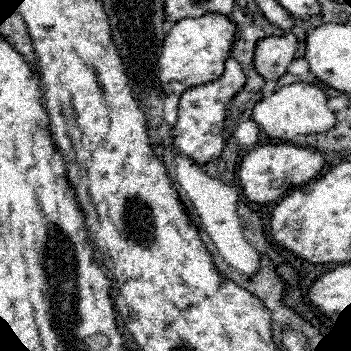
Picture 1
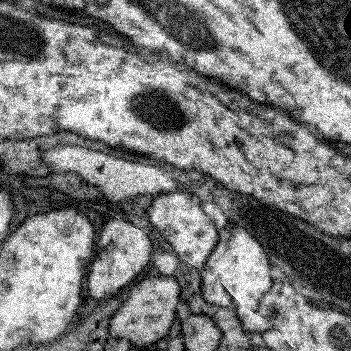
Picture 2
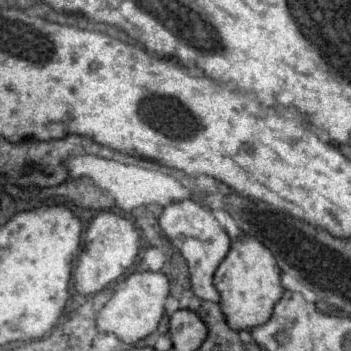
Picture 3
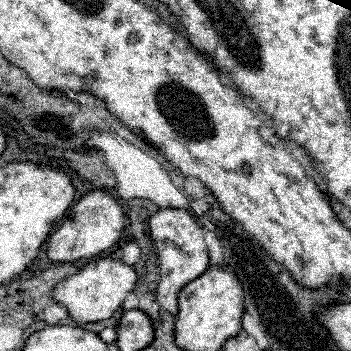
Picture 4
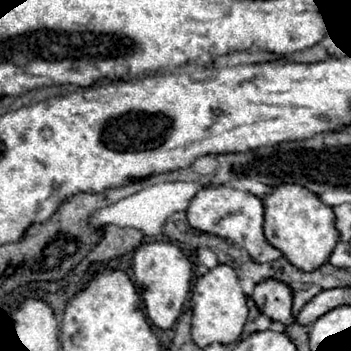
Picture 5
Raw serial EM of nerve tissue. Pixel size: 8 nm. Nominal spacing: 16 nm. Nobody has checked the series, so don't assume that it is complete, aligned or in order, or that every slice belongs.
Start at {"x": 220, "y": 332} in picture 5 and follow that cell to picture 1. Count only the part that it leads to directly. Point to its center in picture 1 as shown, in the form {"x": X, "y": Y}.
{"x": 286, "y": 112}

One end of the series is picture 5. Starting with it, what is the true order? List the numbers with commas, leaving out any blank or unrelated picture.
5, 4, 3, 2, 1

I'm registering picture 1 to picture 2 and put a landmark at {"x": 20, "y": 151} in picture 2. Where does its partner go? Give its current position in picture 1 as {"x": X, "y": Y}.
{"x": 265, "y": 290}

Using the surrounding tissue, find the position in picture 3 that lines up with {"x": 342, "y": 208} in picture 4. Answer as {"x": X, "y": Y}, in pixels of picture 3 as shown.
{"x": 350, "y": 149}

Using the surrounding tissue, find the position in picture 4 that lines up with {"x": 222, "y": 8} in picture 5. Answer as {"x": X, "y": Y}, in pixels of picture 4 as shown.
{"x": 335, "y": 115}

